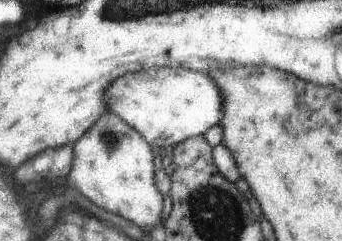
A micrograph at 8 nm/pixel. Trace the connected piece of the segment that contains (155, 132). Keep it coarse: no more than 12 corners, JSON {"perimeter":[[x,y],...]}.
{"perimeter":[[153,67],[105,91],[155,147],[201,135],[223,119],[211,77]]}

